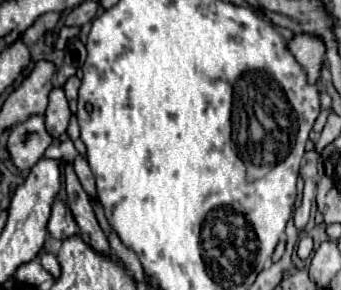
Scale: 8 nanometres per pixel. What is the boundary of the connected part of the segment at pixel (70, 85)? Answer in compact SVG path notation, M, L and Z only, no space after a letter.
M69 77L67 79L67 83L65 83L65 95L67 95L67 99L69 99L69 105L71 105L71 111L75 113L77 111L77 89L79 89L79 85L81 85L81 81L79 81L79 77Z

